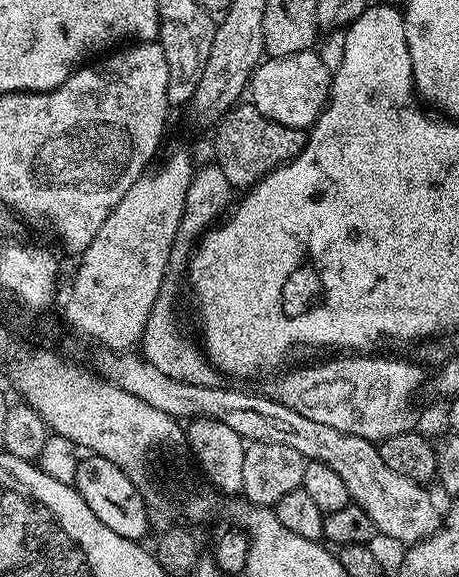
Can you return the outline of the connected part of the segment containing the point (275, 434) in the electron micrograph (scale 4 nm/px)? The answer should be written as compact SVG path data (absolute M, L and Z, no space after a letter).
M105 353L101 359L100 374L114 386L134 394L147 405L178 421L194 417L214 419L239 433L246 441L287 445L308 462L328 465L347 484L350 500L361 507L363 513L371 517L374 528L389 539L412 545L435 533L441 526L442 508L437 508L436 501L425 492L428 490L422 484L411 481L411 477L403 477L389 468L383 461L378 444L370 439L331 429L331 425L323 425L319 421L310 421L303 417L303 413L295 413L295 409L283 405L275 397L269 396L268 399L253 391L236 391L233 387L222 385L207 386L172 380L137 353Z

